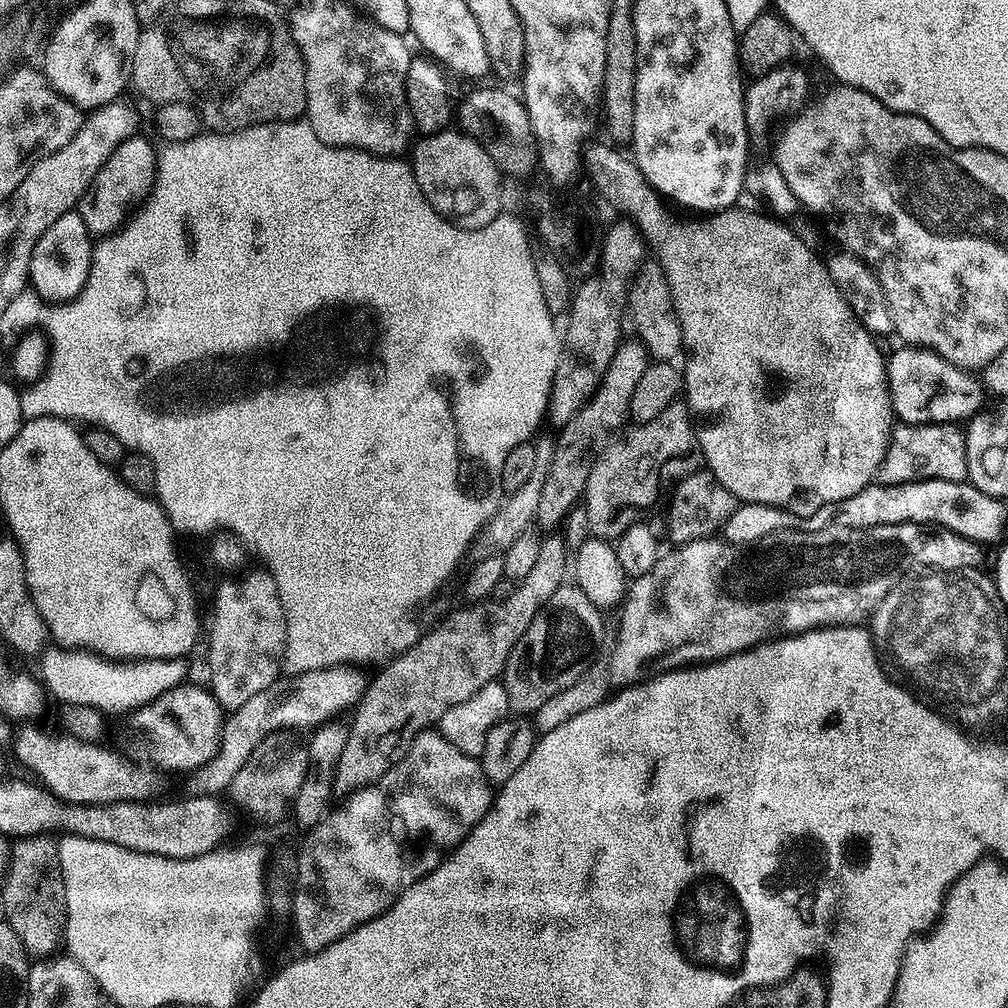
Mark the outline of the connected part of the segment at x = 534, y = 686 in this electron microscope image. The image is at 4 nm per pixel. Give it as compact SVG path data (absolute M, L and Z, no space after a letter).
M561 586L558 590L554 590L554 594L550 594L542 610L534 614L534 622L526 626L526 634L518 638L502 673L502 683L508 695L508 707L513 713L536 713L542 702L554 698L558 690L566 690L566 686L574 686L574 682L582 678L586 669L592 667L597 659L596 651L604 640L604 620L600 616L603 616L601 609L596 608L594 602L590 602L590 598L586 598L586 594L582 594L580 588Z

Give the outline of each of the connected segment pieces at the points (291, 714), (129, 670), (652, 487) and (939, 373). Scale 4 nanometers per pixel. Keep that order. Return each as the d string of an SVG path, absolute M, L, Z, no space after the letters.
M337 666L319 668L303 672L301 676L281 678L271 688L262 690L262 694L254 694L250 702L238 706L238 710L227 713L224 728L220 731L220 748L200 768L191 769L187 773L188 781L184 784L184 792L189 796L219 797L231 787L234 774L246 766L250 754L271 732L279 730L311 730L325 721L342 714L346 708L351 709L359 704L364 696L366 676L356 666Z
M57 651L56 696L60 704L94 706L100 712L131 713L160 697L168 689L176 688L187 679L187 661L174 659L133 658L123 662L105 662L88 654L69 654Z
M677 402L666 406L666 410L662 410L662 414L658 414L658 418L645 424L636 424L632 426L632 429L630 428L619 438L613 439L608 447L595 457L590 470L590 478L586 482L582 497L589 533L593 537L609 542L616 541L632 524L643 521L645 519L644 512L650 511L660 499L663 501L669 489L683 476L689 476L691 472L699 472L702 468L696 425L690 415L687 403Z
M900 346L893 356L887 357L888 393L892 398L892 411L895 419L902 424L950 424L967 422L985 407L986 389L979 379L976 380L971 371L946 362L937 352L929 348Z

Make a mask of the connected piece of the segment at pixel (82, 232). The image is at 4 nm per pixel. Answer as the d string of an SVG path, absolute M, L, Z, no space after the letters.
M73 210L58 218L35 243L31 254L29 281L36 294L51 303L75 299L88 277L93 247L92 235L86 230L79 211Z

